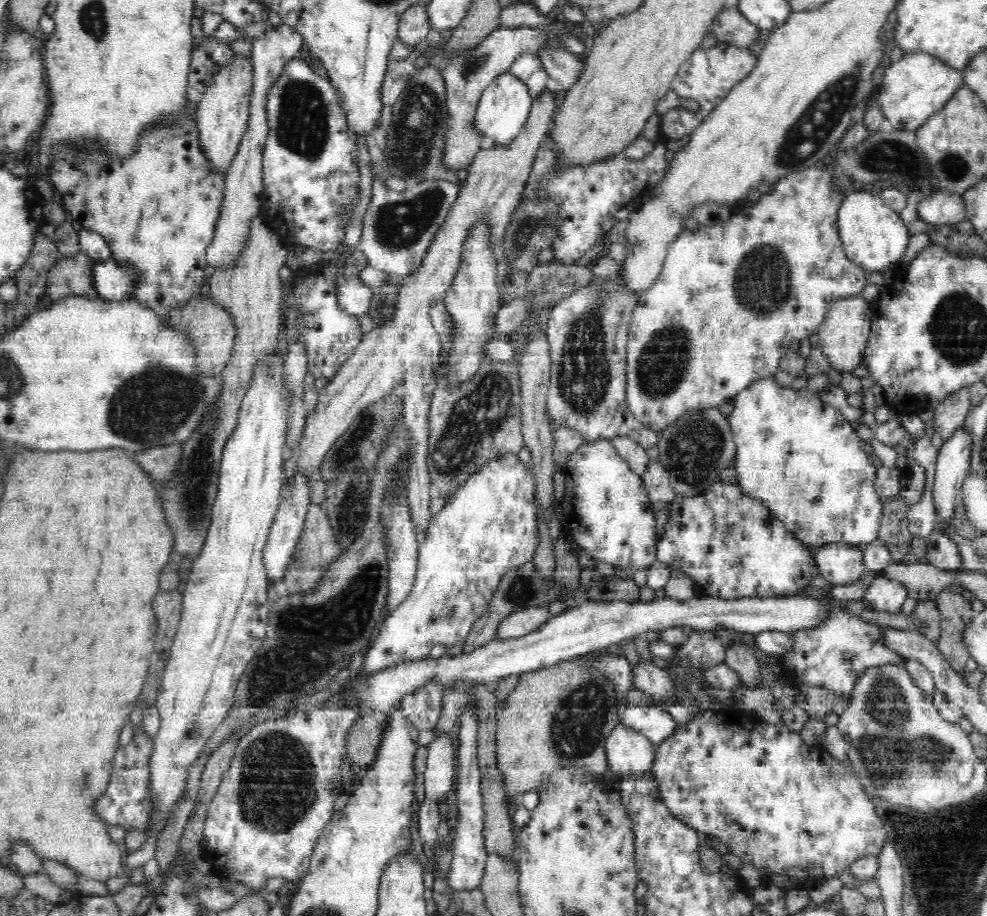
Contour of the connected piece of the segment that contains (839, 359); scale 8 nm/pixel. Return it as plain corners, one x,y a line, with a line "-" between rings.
862,295
847,297
832,303
817,330
822,351
832,369
844,373
853,372
862,366
864,351
867,349
871,333
872,311
873,304
866,302

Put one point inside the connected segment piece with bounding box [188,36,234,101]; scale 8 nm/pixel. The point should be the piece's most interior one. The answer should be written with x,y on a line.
207,57

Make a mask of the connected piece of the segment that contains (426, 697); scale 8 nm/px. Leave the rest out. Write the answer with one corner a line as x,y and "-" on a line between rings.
416,690
412,694
402,697
398,707
402,707
412,724
419,728
419,732
434,730
442,710
443,692
428,692

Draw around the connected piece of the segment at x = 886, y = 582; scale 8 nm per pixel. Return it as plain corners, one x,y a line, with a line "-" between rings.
875,575
870,580
870,585
865,591
863,602
874,606
875,610
889,612
899,612
899,608
908,598
907,588
904,584
896,582
891,578

